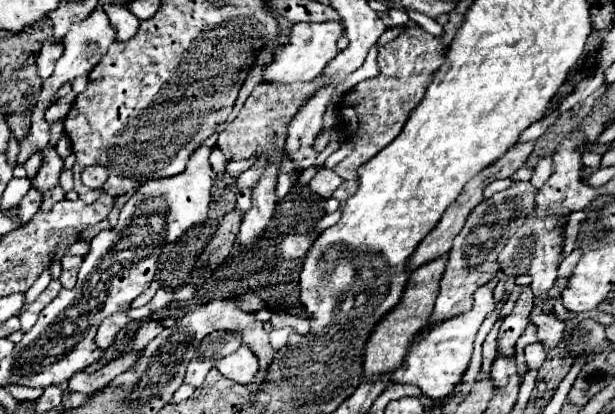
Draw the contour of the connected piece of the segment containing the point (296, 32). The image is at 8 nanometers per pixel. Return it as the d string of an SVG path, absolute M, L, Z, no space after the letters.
M298 22L292 26L288 34L288 42L274 50L272 62L262 66L262 78L268 84L292 84L292 82L310 82L314 80L322 68L338 54L336 40L342 34L342 24L338 22Z

